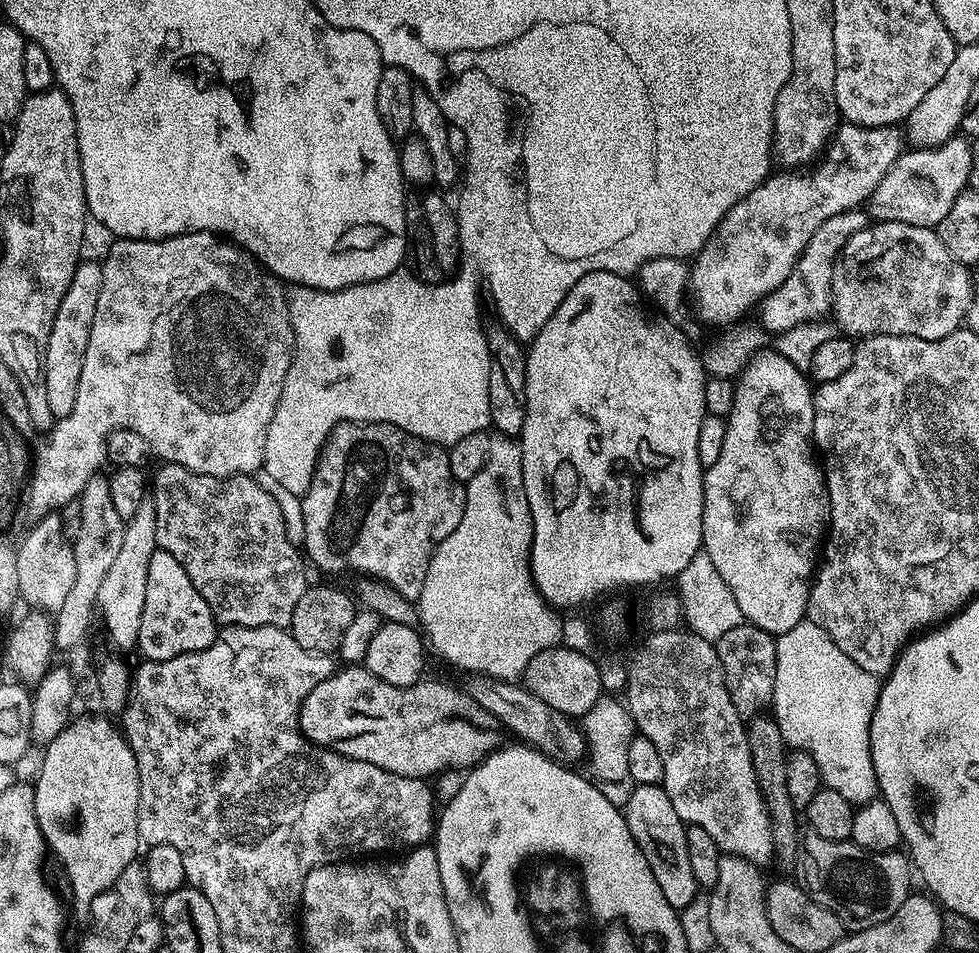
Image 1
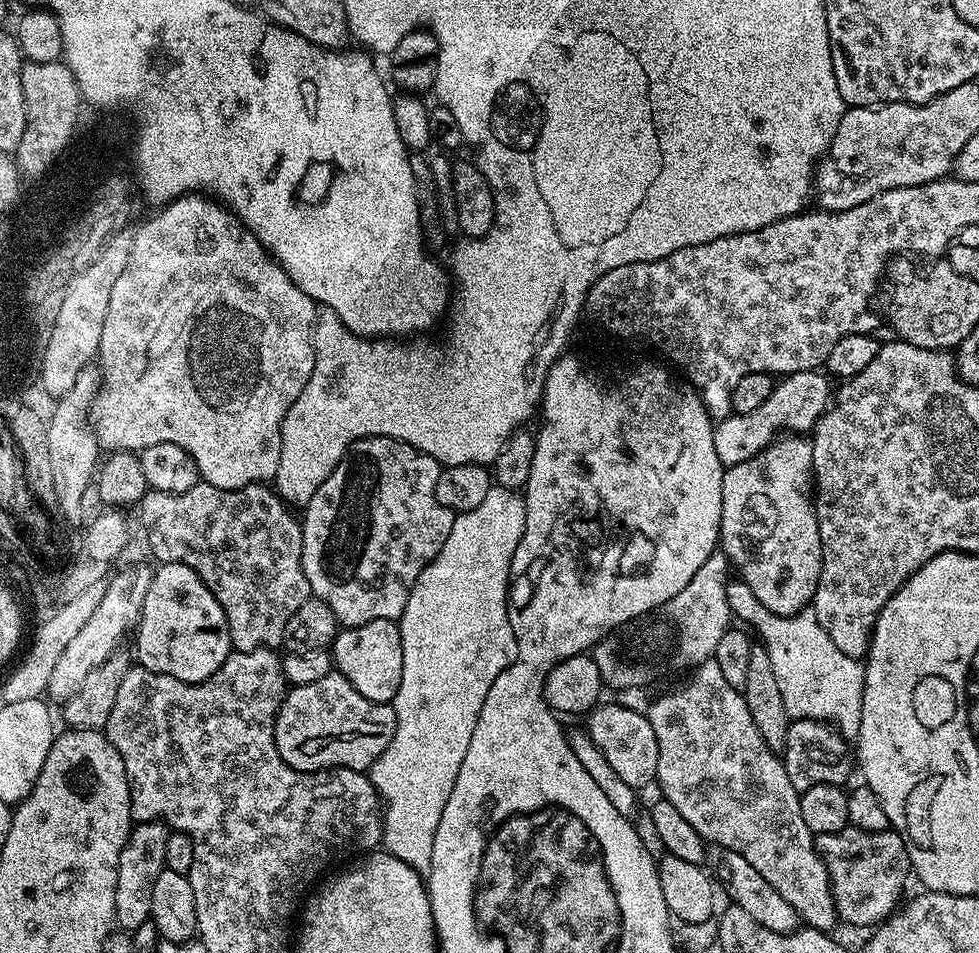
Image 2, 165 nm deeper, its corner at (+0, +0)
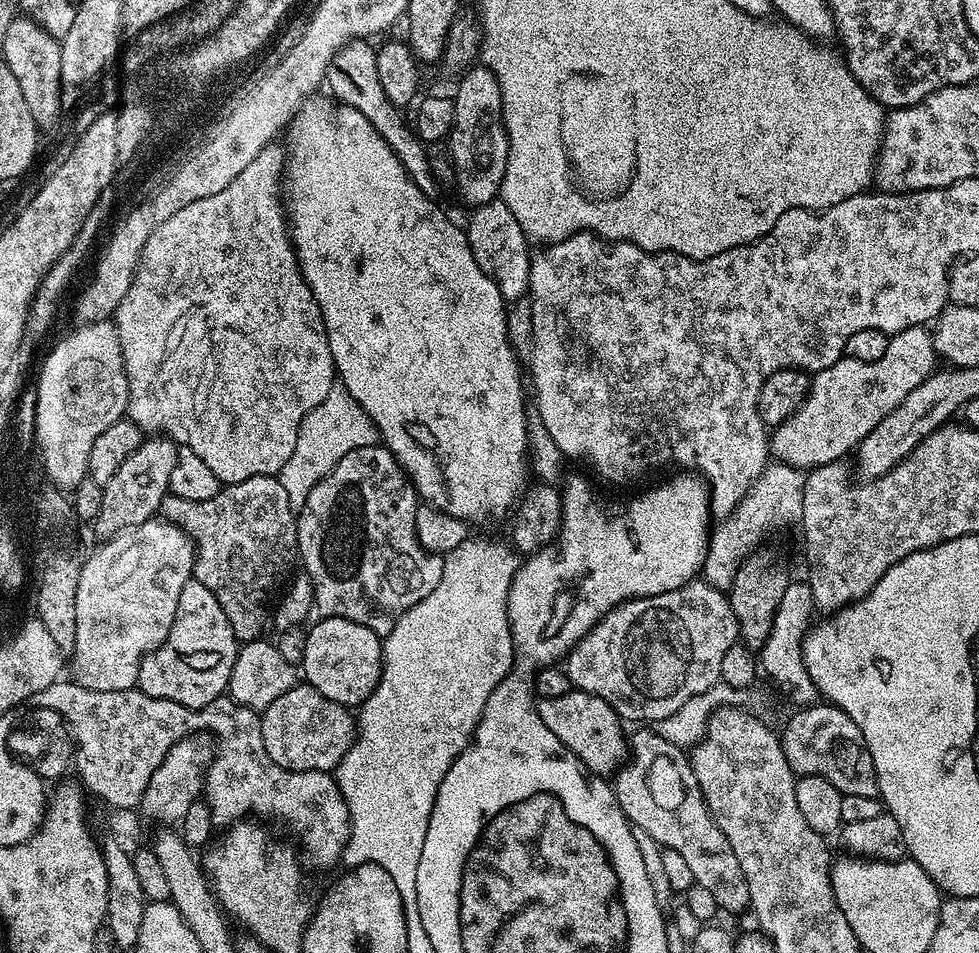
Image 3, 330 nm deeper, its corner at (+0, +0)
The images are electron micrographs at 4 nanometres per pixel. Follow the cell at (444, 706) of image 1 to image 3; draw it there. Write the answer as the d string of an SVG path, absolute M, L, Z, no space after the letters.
M297 682L286 694L270 702L260 716L266 754L291 772L332 772L356 740L357 721L347 707L330 702L307 682Z

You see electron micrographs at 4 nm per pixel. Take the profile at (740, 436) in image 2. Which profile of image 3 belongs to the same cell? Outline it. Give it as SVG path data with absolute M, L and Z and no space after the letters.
M924 326L907 328L895 333L889 339L886 354L882 354L878 362L858 362L854 358L844 356L838 362L834 362L834 366L826 366L821 372L815 373L811 377L808 393L802 406L798 406L798 410L794 410L794 414L790 414L786 422L771 429L771 455L781 463L801 470L821 468L823 464L843 461L848 451L849 455L860 440L866 438L891 411L898 407L902 400L914 390L914 386L922 386L922 382L926 382L926 378L937 371L937 368L938 357L934 350L932 334Z

